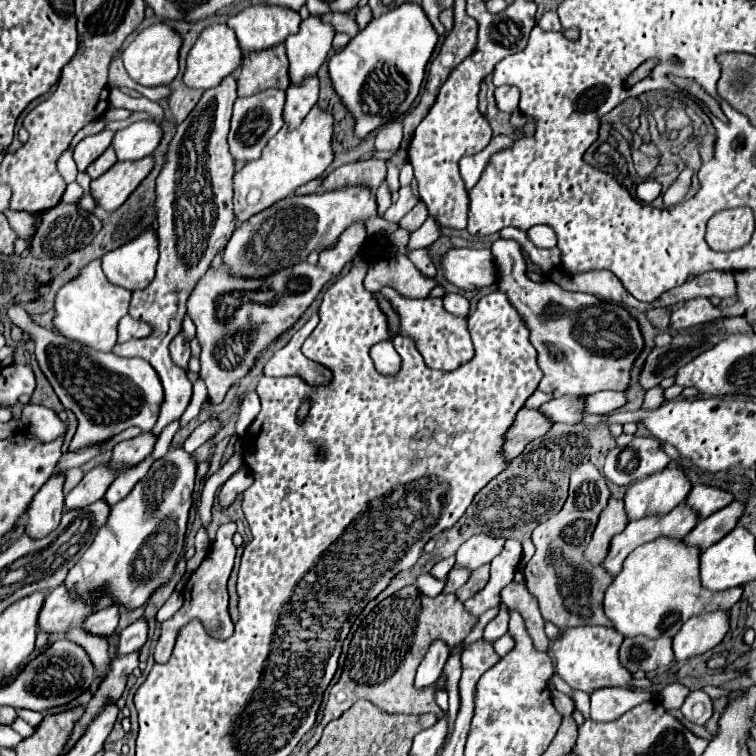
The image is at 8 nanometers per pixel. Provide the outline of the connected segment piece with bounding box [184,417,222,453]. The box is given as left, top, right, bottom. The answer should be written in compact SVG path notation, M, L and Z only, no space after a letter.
M210 417L208 421L200 423L200 425L190 433L190 437L184 441L184 449L186 449L188 453L194 453L202 443L206 443L206 441L212 439L212 437L216 437L220 429L222 429L222 421L216 419L216 417Z

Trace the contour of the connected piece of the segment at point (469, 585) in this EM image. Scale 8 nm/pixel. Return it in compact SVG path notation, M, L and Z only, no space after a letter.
M482 565L480 569L472 571L470 579L468 579L468 581L466 581L458 591L456 591L456 597L458 597L460 601L470 599L472 595L476 595L476 593L486 585L488 577L490 577L490 569L488 569L488 565Z

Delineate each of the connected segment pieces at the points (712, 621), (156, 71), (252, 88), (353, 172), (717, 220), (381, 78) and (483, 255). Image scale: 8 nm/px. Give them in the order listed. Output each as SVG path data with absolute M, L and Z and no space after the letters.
M708 613L688 619L674 637L676 661L706 653L722 641L728 631L728 613Z
M154 23L148 29L142 29L134 41L122 51L122 63L128 71L128 75L146 87L158 87L158 85L168 85L176 73L178 73L178 49L180 49L180 35L174 33L168 25L164 23Z
M284 45L260 53L244 53L238 73L238 97L258 95L264 89L288 89L288 59Z
M366 159L366 161L356 161L342 165L334 169L322 183L328 191L340 189L340 187L356 187L356 185L366 185L368 189L376 191L386 179L386 165L376 159Z
M746 207L726 209L708 221L706 241L716 251L732 251L750 241L754 233L754 217Z
M404 3L394 11L372 19L350 43L328 61L332 87L354 119L354 135L364 139L378 127L402 117L420 93L426 63L436 47L438 33L424 9Z
M450 249L440 261L444 279L464 291L496 283L496 267L490 249Z

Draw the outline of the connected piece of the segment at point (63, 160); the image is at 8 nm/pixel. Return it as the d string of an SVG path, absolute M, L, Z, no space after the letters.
M70 147L60 156L57 168L67 185L76 180L78 170L73 160L73 151Z

